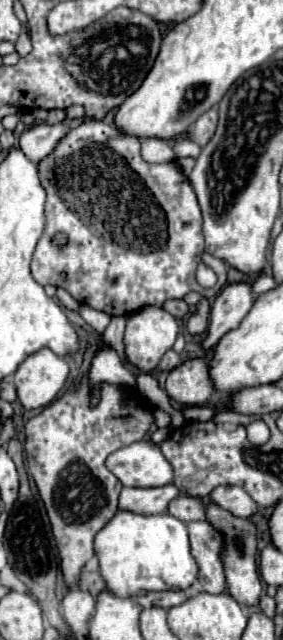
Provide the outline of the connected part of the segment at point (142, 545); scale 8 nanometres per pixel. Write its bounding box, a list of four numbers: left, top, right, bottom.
[95,510,199,598]

